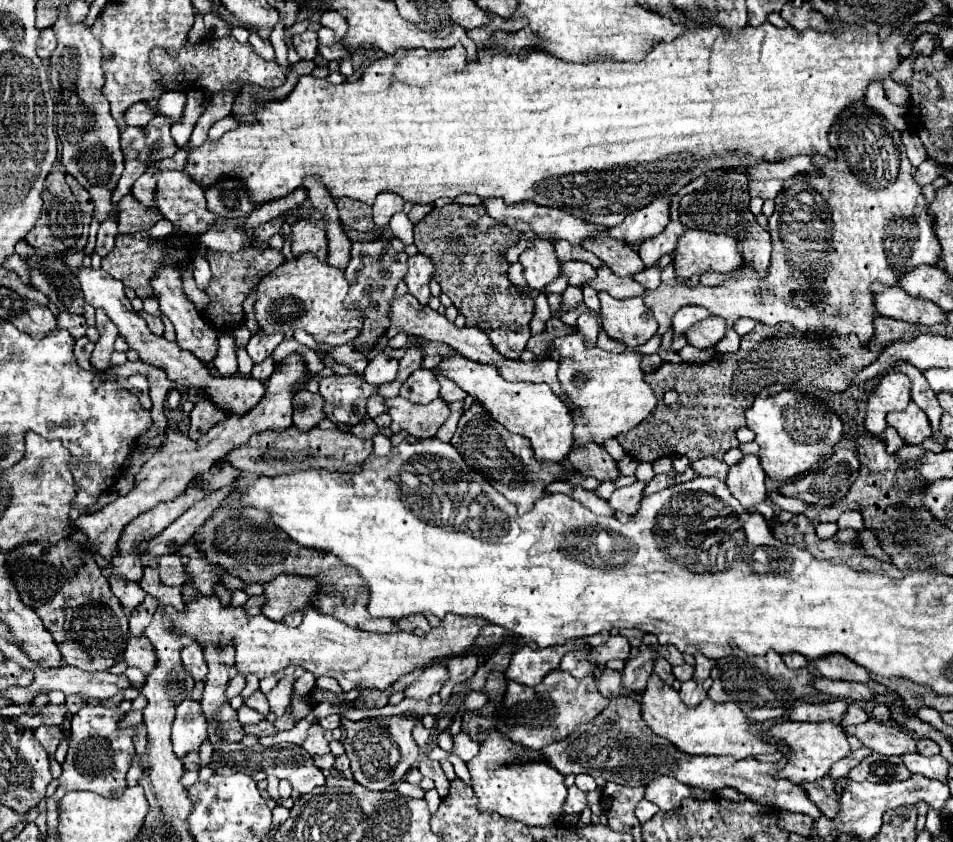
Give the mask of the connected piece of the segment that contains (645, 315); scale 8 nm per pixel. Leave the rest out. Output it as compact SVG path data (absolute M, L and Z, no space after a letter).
M598 293L598 297L602 303L602 329L610 339L626 345L628 349L636 349L656 333L656 319L640 297L620 301L612 299L608 293Z

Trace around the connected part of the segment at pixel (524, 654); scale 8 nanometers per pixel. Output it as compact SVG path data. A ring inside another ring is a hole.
M566 641L564 645L552 645L548 649L530 649L528 645L524 645L512 655L510 667L506 669L504 675L506 679L518 681L520 685L534 687L544 679L546 673L558 667L560 659L564 657L564 651L570 651L576 647L584 647L584 643L580 641L578 645L578 641Z

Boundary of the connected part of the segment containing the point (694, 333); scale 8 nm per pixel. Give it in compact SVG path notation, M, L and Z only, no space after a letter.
M710 315L708 319L704 319L698 325L694 325L686 333L686 339L688 339L690 345L694 345L698 349L708 349L708 347L714 347L724 337L724 333L726 333L724 317Z

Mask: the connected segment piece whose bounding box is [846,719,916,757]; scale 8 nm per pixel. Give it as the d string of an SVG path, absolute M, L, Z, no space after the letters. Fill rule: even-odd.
M870 719L862 725L848 727L846 733L856 735L866 747L886 757L902 757L904 753L916 753L916 739L888 723Z

